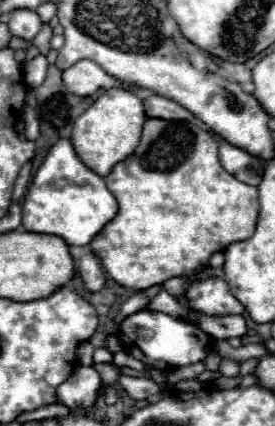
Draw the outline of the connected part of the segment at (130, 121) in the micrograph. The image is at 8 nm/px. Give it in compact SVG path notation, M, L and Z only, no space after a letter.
M107 89L73 125L71 143L77 157L81 157L81 161L93 169L93 173L105 177L113 165L121 163L125 157L129 157L129 153L133 153L137 141L141 139L145 119L141 97L123 89Z

